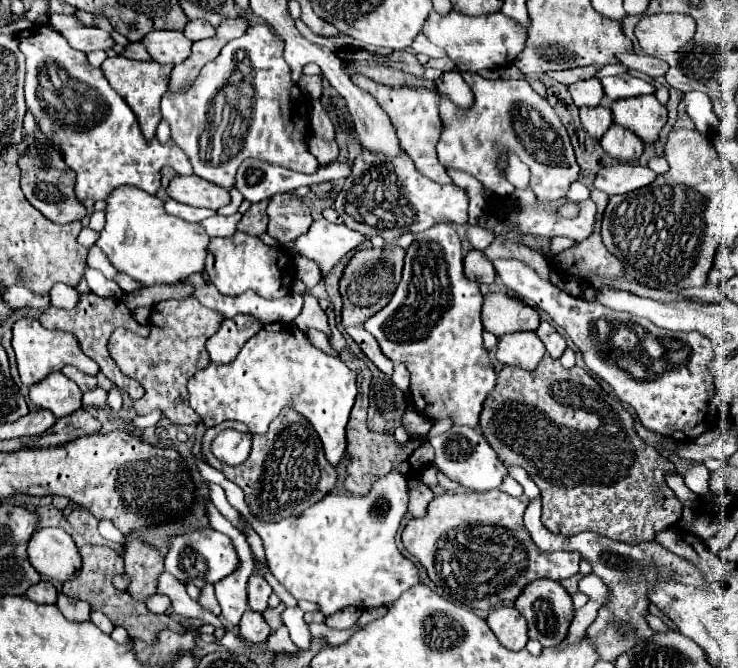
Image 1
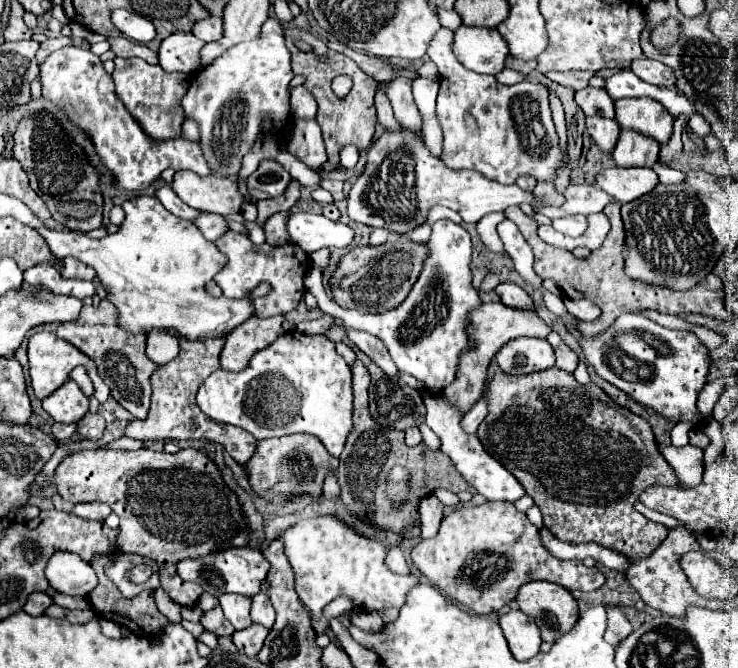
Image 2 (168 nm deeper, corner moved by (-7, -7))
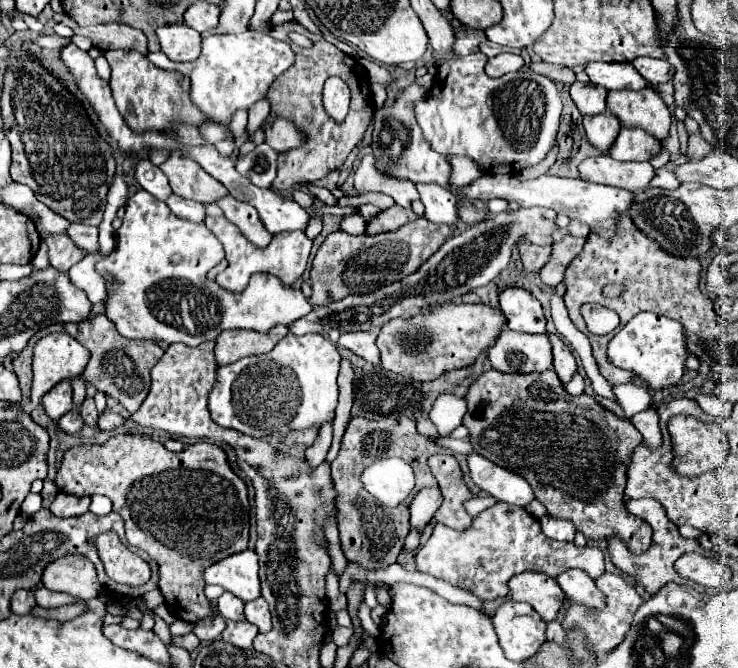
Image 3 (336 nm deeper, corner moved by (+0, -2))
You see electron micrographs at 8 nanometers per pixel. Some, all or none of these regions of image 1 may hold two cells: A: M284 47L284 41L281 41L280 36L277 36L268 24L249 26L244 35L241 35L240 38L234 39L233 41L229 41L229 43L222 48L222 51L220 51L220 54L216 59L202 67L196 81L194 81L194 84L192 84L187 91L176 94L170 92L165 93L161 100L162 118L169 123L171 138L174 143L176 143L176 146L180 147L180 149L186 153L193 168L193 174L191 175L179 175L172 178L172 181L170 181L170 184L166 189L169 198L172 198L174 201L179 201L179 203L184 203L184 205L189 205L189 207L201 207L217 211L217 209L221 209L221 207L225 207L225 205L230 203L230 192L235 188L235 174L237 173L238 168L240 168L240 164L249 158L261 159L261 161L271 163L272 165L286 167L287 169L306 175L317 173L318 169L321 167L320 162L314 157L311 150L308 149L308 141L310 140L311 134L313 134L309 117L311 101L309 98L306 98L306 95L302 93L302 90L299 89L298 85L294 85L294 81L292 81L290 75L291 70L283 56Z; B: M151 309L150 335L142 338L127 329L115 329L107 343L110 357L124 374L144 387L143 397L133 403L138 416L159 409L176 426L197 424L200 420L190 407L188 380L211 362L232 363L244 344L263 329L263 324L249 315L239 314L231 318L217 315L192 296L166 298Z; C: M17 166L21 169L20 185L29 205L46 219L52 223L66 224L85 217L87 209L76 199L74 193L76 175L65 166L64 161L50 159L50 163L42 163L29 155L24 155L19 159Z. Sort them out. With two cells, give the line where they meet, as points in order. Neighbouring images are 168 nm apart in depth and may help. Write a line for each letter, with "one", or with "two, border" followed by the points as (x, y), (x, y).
A: two, border (193, 174), (210, 180), (229, 192)
B: two, border (225, 318), (204, 344), (205, 351), (211, 361)
C: one

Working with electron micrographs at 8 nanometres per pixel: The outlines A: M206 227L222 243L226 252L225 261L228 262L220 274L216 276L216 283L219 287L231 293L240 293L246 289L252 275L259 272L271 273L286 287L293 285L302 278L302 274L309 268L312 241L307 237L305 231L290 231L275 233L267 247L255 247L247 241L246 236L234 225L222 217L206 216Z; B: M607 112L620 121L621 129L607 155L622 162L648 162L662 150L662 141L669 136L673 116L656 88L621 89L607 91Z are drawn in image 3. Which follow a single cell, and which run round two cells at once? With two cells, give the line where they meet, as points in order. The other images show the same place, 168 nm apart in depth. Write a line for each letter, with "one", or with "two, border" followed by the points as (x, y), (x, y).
A: one
B: two, border (621, 126), (641, 128), (660, 142)

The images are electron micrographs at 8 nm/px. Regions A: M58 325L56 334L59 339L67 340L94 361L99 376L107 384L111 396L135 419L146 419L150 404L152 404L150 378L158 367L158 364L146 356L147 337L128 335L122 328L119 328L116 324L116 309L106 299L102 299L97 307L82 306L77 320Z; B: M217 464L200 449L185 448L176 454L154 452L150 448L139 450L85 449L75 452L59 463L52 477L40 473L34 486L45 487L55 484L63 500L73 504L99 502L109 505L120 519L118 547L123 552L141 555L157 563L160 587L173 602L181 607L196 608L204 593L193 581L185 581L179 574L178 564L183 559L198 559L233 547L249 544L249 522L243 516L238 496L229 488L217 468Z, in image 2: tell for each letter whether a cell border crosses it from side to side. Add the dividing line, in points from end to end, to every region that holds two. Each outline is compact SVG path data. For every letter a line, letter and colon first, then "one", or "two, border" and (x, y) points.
A: one
B: one

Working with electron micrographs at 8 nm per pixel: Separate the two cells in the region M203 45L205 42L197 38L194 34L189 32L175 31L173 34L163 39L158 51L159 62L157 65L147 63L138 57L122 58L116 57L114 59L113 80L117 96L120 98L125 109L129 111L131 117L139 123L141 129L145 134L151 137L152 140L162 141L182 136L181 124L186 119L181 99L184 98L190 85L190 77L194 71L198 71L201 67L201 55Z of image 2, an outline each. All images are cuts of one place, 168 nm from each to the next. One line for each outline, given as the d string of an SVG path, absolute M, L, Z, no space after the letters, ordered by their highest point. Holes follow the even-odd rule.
M175 31L173 34L163 39L158 51L158 64L167 73L184 73L184 75L191 75L194 71L198 71L201 67L201 55L203 45L205 42L197 38L194 34L189 32Z
M116 57L112 77L117 96L125 105L125 109L152 140L162 141L182 136L181 124L186 115L181 99L188 91L191 75L167 73L160 64L147 63L138 57Z

